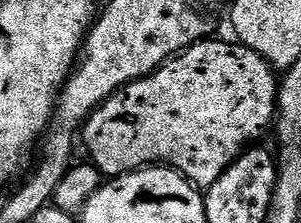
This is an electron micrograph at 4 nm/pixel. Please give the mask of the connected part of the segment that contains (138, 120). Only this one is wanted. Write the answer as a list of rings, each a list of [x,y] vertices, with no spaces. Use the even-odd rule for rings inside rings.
[[[207,38],[198,41],[197,44],[187,48],[184,52],[179,52],[177,56],[166,61],[162,67],[157,68],[152,75],[146,76],[142,80],[133,80],[131,84],[121,88],[119,92],[114,93],[110,99],[94,109],[90,114],[89,120],[82,125],[80,129],[81,143],[86,143],[86,152],[89,163],[96,165],[102,171],[103,177],[113,178],[122,176],[126,172],[136,172],[139,168],[147,166],[162,165],[169,166],[176,172],[182,173],[191,184],[199,189],[205,190],[210,185],[215,184],[220,178],[220,174],[224,174],[224,170],[228,170],[228,166],[232,166],[235,160],[242,155],[247,146],[253,145],[266,131],[271,131],[272,125],[276,120],[276,109],[278,107],[278,89],[280,87],[279,77],[276,75],[275,69],[271,64],[261,57],[256,51],[248,49],[239,42],[231,42],[226,40],[214,40],[215,38]]]

